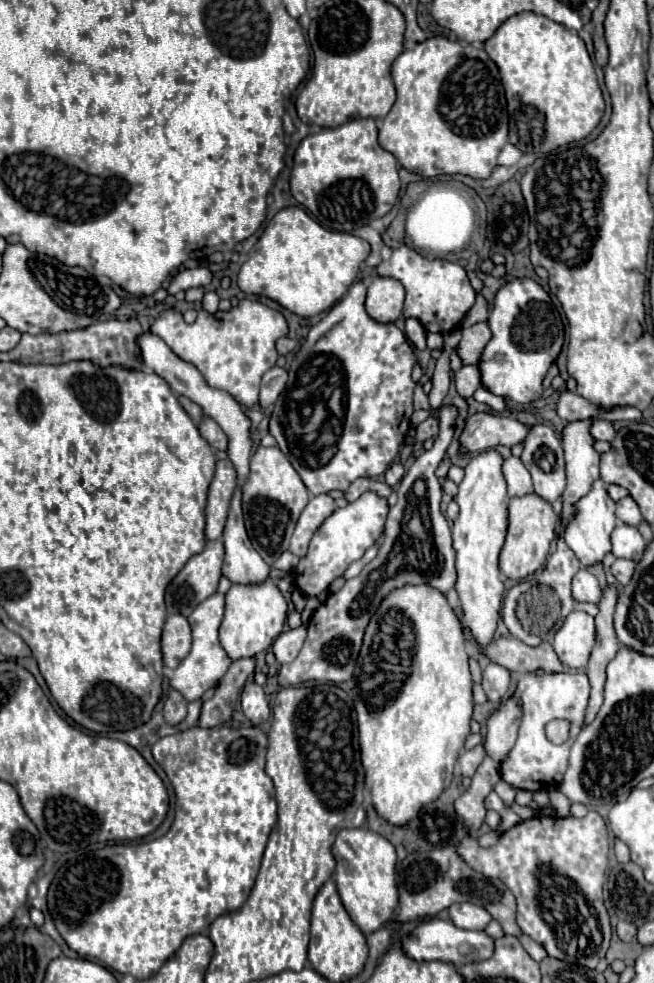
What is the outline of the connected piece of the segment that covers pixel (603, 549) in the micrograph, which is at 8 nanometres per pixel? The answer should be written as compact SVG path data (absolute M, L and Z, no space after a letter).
M598 479L598 481L592 485L590 493L576 503L576 515L574 515L572 521L566 525L564 539L566 539L566 545L576 553L578 561L582 563L582 567L600 565L602 559L612 551L610 533L612 533L614 527L616 527L614 507L616 507L616 503L608 497L606 485L604 485L602 479Z

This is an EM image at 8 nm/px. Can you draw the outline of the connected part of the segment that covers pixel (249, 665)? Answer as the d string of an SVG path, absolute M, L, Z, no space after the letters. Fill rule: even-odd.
M254 657L232 661L226 675L218 681L214 697L204 701L202 705L202 713L200 713L202 727L218 727L232 719L234 705L252 671L254 671Z

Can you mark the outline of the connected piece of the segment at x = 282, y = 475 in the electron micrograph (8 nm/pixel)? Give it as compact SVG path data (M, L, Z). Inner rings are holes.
M258 447L250 459L250 479L242 487L242 509L250 541L268 565L288 551L290 535L306 503L308 489L286 455L278 447Z

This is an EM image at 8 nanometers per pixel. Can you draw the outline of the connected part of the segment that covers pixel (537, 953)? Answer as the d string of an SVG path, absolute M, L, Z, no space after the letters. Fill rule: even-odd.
M518 935L518 941L522 943L522 947L526 949L526 953L534 959L534 961L542 961L546 957L546 951L542 945L538 945L536 941L532 941L528 935Z

